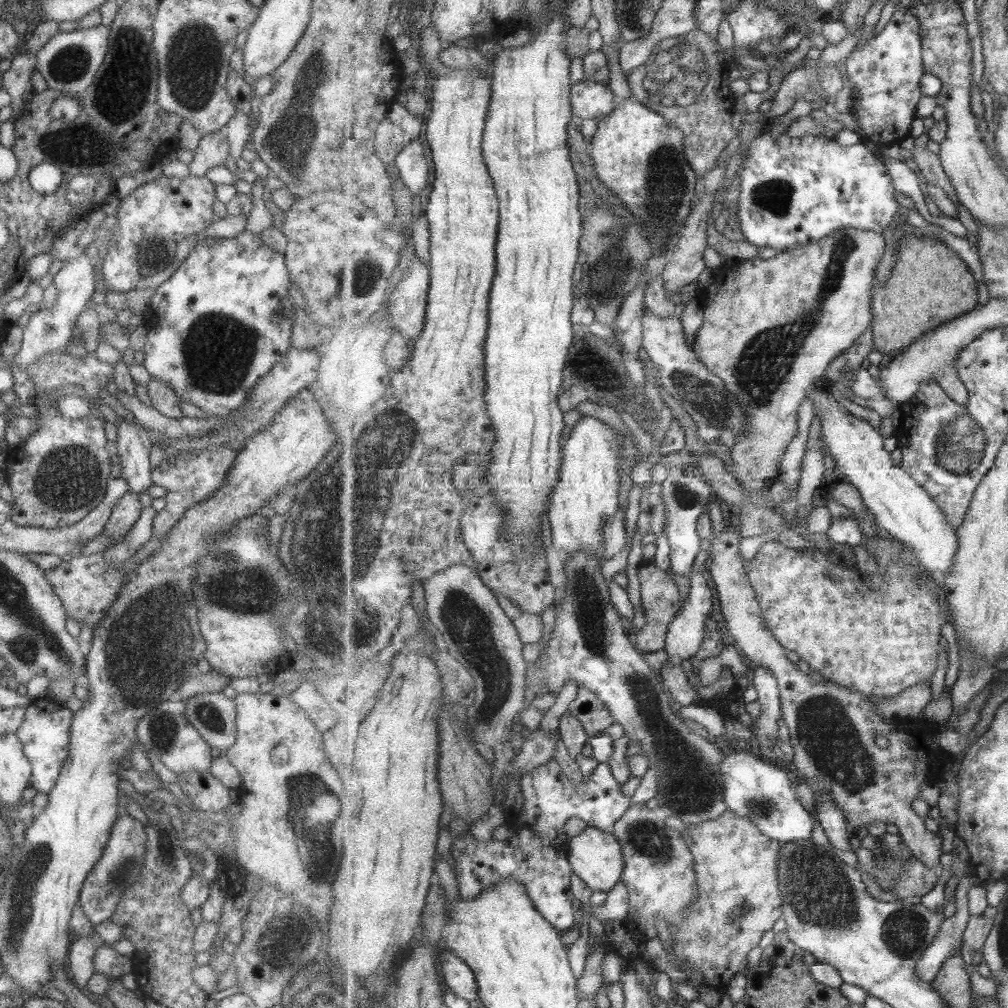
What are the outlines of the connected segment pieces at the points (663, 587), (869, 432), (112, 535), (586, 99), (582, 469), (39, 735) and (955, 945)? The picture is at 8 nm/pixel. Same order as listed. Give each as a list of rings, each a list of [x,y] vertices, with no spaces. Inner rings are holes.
[[[642,561],[638,570],[641,584],[641,601],[644,607],[646,623],[634,635],[635,645],[642,652],[657,652],[665,650],[670,624],[682,610],[681,592],[679,584],[675,584],[675,576],[671,571],[662,571],[657,564]]]
[[[815,386],[809,390],[809,397],[812,399],[812,406],[816,417],[821,417],[823,423],[822,438],[831,453],[835,457],[837,469],[859,490],[864,498],[868,510],[874,514],[876,524],[883,527],[893,539],[907,545],[907,550],[919,560],[919,564],[925,567],[927,572],[939,578],[946,577],[955,566],[955,556],[959,552],[958,533],[947,521],[942,508],[939,508],[938,501],[927,493],[927,490],[915,481],[910,472],[902,466],[894,463],[892,454],[885,450],[885,438],[877,432],[871,424],[861,417],[856,418],[846,410],[839,401],[835,399],[824,387]]]
[[[128,491],[112,508],[109,518],[105,521],[102,533],[110,538],[110,542],[119,543],[141,512],[139,495]]]
[[[587,78],[572,87],[571,95],[577,121],[584,118],[603,120],[619,102],[608,86]]]
[[[585,416],[563,448],[563,466],[559,486],[551,494],[548,520],[551,524],[554,547],[566,558],[587,551],[604,563],[604,528],[606,522],[620,509],[619,436],[616,430],[597,418]]]
[[[40,696],[26,706],[23,720],[15,733],[22,744],[25,758],[30,762],[30,786],[37,793],[47,794],[55,784],[60,768],[67,758],[69,727],[72,712],[59,702]]]
[[[967,876],[958,882],[955,896],[956,913],[943,923],[932,943],[924,949],[919,960],[918,975],[931,983],[936,980],[943,964],[963,946],[964,933],[969,925],[971,910],[969,910],[969,891],[975,887],[975,878]]]

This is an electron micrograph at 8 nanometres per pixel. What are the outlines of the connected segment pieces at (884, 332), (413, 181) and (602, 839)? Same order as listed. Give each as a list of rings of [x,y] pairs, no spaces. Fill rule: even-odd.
[[[905,233],[897,245],[897,264],[891,280],[874,285],[872,311],[874,343],[889,359],[905,347],[947,320],[953,320],[977,308],[977,280],[959,254],[941,239]]]
[[[411,138],[395,164],[398,166],[400,177],[414,194],[423,194],[429,184],[429,166],[425,156],[425,146],[418,138]]]
[[[587,826],[579,835],[570,839],[567,853],[574,868],[574,874],[592,891],[609,892],[618,880],[622,880],[626,860],[622,844],[614,834]]]

